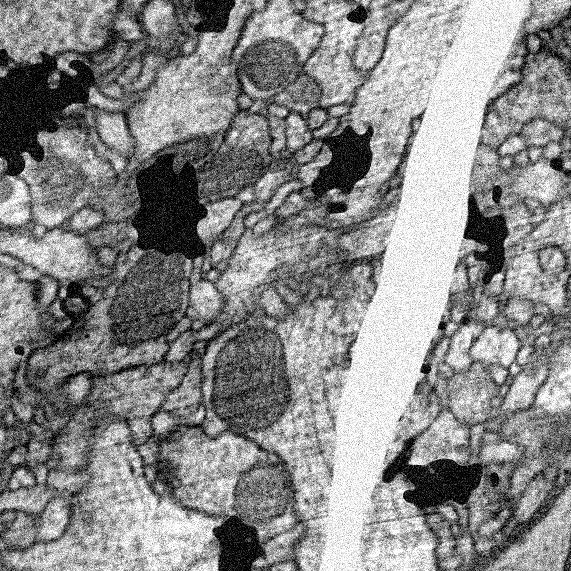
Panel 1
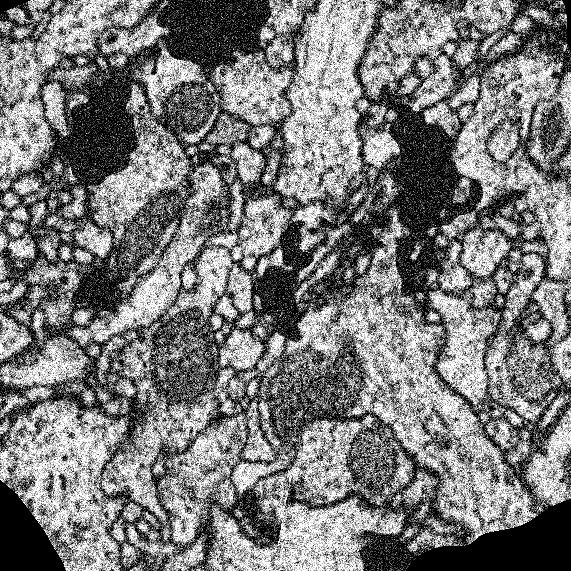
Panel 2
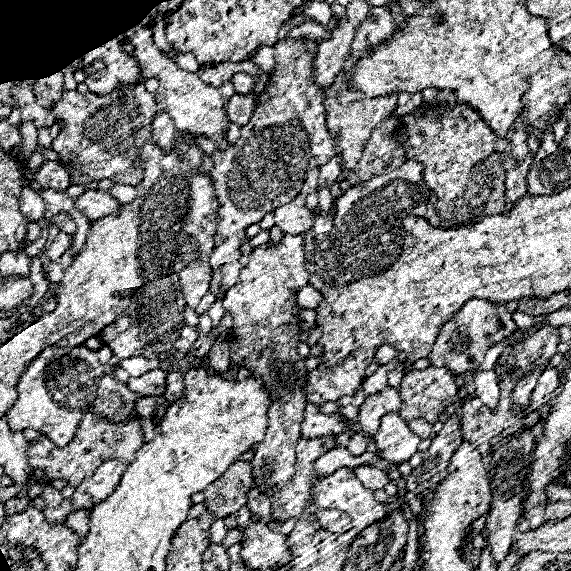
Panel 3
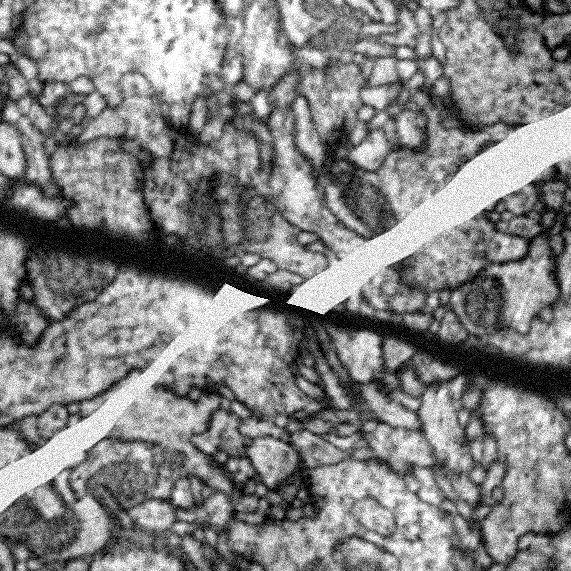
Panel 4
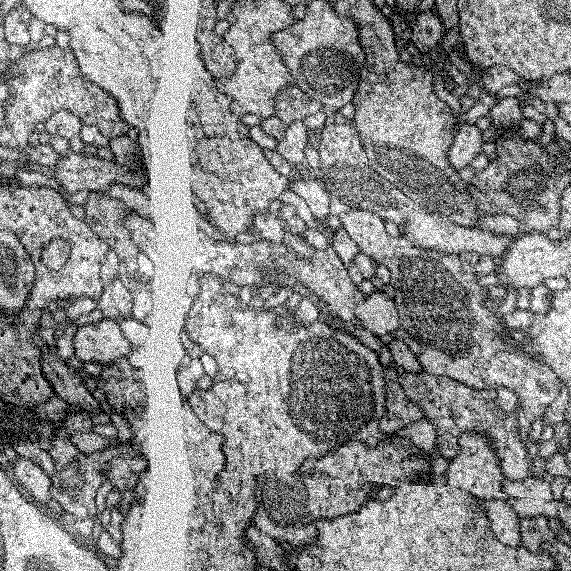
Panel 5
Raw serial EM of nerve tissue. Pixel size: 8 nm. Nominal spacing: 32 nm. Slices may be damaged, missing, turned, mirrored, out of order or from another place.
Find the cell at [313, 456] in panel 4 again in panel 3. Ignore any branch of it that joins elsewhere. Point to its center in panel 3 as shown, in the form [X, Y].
[358, 444]

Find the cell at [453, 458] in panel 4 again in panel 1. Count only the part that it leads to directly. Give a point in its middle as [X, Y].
[544, 181]

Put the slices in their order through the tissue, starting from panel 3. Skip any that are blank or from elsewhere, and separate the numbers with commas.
3, 1, 5, 2, 4

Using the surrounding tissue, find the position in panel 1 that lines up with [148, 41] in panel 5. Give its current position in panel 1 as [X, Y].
[407, 33]

